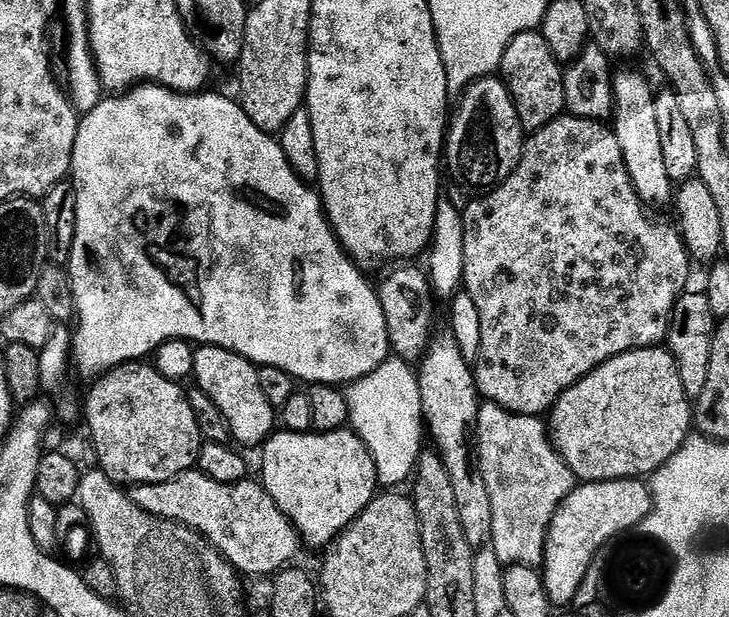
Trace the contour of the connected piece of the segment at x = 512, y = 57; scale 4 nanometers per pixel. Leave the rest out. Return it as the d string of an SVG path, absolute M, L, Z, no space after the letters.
M539 30L523 32L510 41L506 46L506 54L502 54L498 76L508 88L520 119L520 126L525 133L536 132L565 115L564 68L560 61L554 58L546 38Z

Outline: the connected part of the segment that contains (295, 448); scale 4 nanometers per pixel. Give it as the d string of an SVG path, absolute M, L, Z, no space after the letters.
M348 428L336 432L276 430L264 441L262 451L264 489L300 531L307 547L327 549L378 495L374 458L362 438Z

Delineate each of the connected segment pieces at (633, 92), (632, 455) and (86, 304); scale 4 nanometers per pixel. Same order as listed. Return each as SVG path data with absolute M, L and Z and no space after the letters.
M632 68L617 71L612 78L614 108L610 117L610 127L622 146L622 158L630 174L630 182L638 198L646 206L657 204L664 208L673 203L674 182L666 174L662 155L662 137L658 134L658 114L654 110L656 92L652 84L640 72Z
M653 346L650 348L635 348L629 352L623 352L617 356L611 356L605 364L598 365L593 372L586 374L577 384L570 386L557 398L556 403L550 409L550 439L552 444L560 452L560 457L570 466L577 481L593 484L603 480L638 480L651 477L652 473L658 471L678 449L689 439L694 428L694 404L689 400L686 390L682 386L682 380L678 374L676 360L664 346Z
M142 83L122 92L120 95L113 95L111 98L101 99L90 111L83 113L78 134L74 142L74 154L72 155L72 170L70 183L76 188L76 233L74 234L74 246L70 250L70 258L66 265L68 281L72 287L72 307L74 309L74 331L72 333L72 355L71 363L84 376L99 378L111 368L118 368L129 362L140 362L151 357L158 346L167 340L187 340L196 346L211 346L214 348L225 348L231 352L237 352L240 356L251 360L253 364L265 368L266 366L278 366L278 370L286 370L293 380L303 382L305 385L330 384L333 386L347 386L363 376L369 376L378 366L382 366L385 360L389 359L390 349L388 347L388 331L386 330L386 314L382 314L382 302L379 291L363 276L361 265L357 264L351 256L345 252L336 233L332 231L332 225L328 223L328 217L324 214L324 202L320 199L320 193L311 183L305 182L302 177L286 162L286 154L282 150L279 139L275 135L263 132L246 114L235 99L228 96L219 96L213 90L203 92L175 92L172 88L163 88L160 84Z

